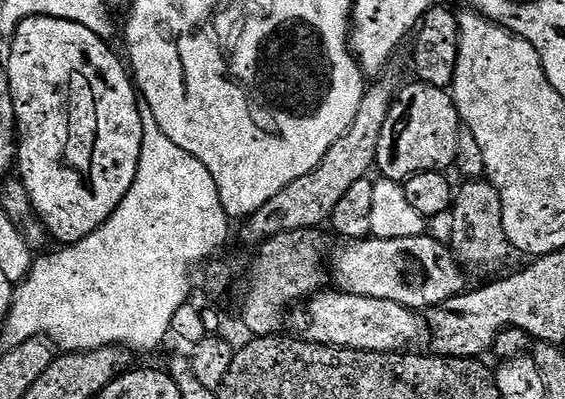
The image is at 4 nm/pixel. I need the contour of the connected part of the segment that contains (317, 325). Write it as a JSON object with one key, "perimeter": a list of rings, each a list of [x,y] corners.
{"perimeter":[[[319,291],[313,297],[307,297],[304,303],[293,306],[288,315],[291,332],[301,340],[316,345],[334,345],[338,349],[355,349],[369,353],[402,353],[407,347],[414,347],[424,337],[424,321],[413,309],[406,309],[400,303],[392,303],[388,299],[372,299],[351,293]]]}

